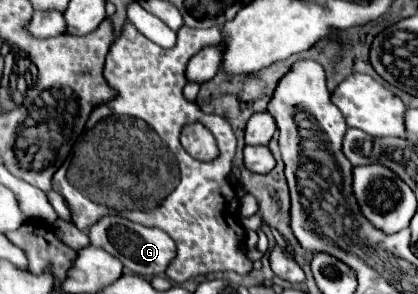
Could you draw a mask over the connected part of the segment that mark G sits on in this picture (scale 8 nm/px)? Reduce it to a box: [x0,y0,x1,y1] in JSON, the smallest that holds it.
[88,216,176,278]

